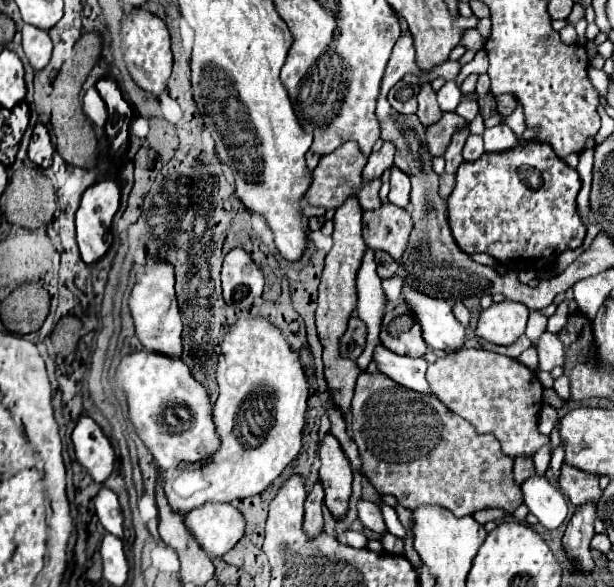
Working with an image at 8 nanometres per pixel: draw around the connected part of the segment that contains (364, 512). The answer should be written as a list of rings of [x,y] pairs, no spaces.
[[[359,499],[359,503],[357,503],[357,515],[359,515],[361,523],[365,527],[369,527],[371,531],[375,531],[379,535],[387,531],[385,529],[385,523],[383,523],[383,515],[381,515],[381,511],[379,511],[379,507],[375,503],[365,501],[365,499]]]

